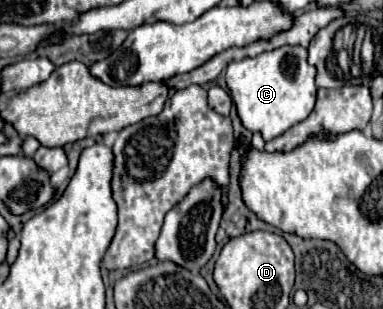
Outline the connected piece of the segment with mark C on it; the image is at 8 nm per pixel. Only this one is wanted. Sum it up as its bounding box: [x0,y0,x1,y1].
[225,46,315,142]

